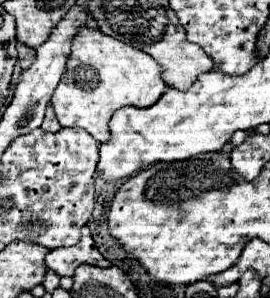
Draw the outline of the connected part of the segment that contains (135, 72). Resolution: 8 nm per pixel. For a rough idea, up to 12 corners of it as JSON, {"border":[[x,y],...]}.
{"border":[[82,28],[52,106],[60,126],[110,140],[122,106],[166,92],[162,66]]}

